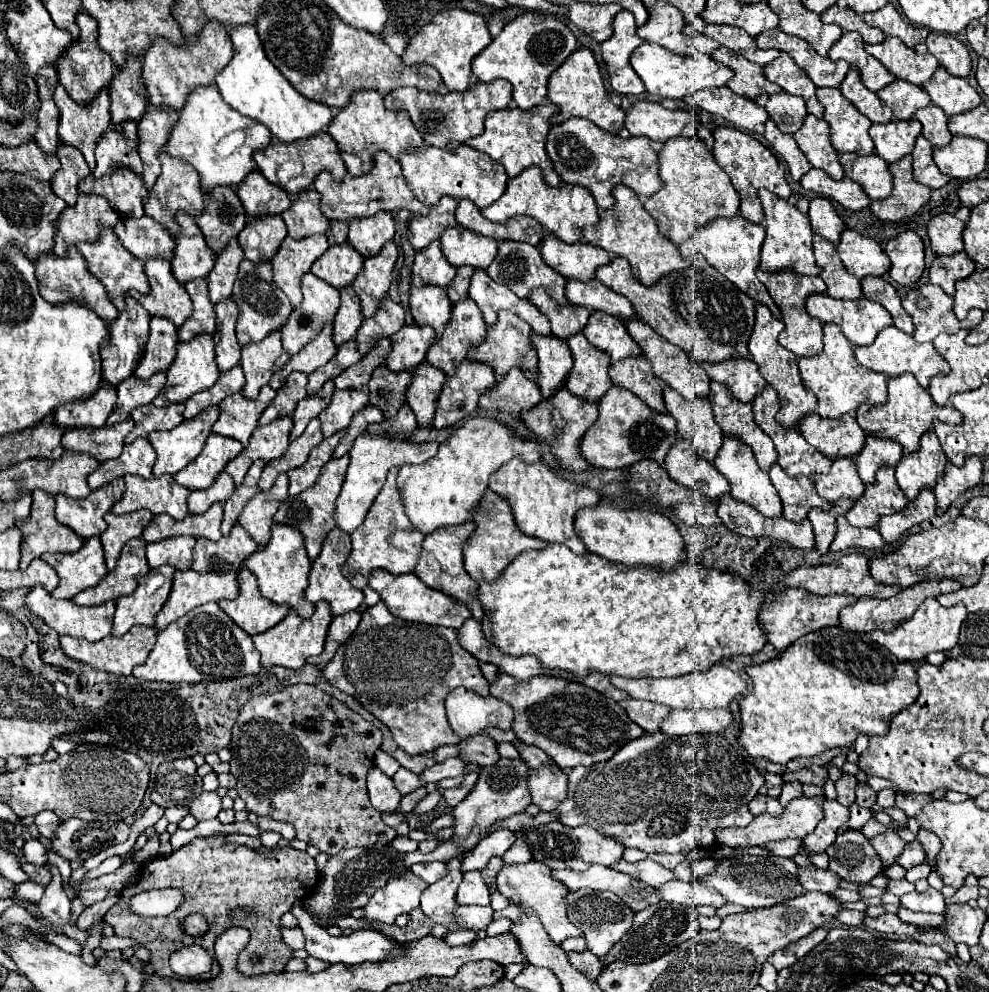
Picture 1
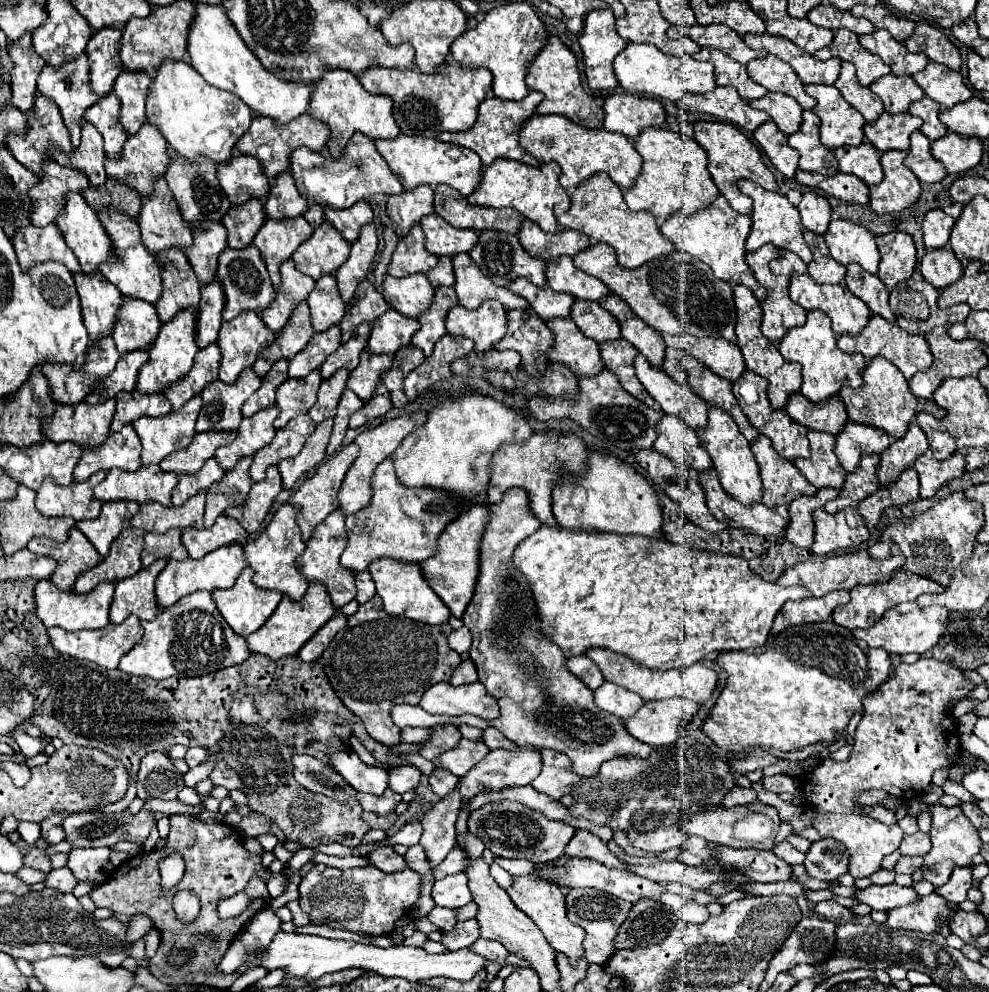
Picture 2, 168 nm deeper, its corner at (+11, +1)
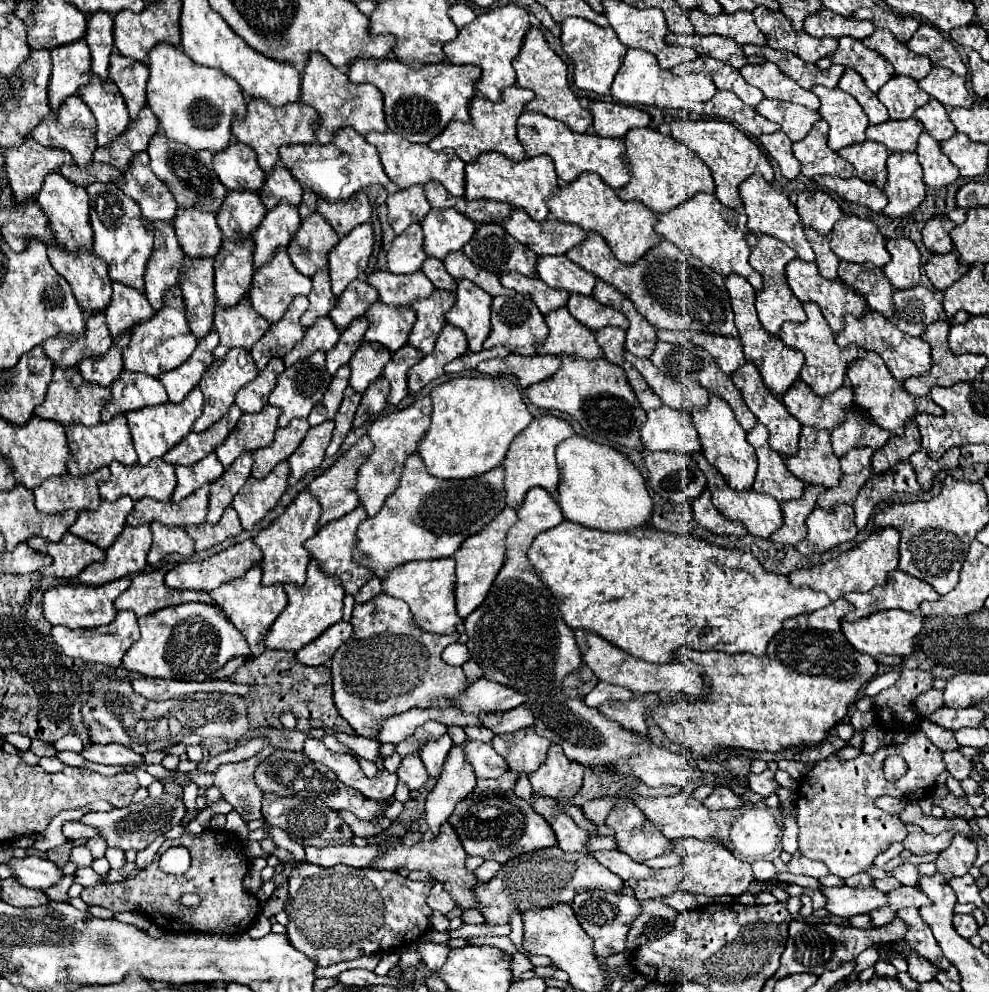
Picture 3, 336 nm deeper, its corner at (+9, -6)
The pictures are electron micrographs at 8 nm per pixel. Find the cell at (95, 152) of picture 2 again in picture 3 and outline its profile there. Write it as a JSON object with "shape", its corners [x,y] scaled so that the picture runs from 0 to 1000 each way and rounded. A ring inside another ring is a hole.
{"shape":[[[71,97],[69,101],[65,101],[61,105],[59,115],[51,115],[47,121],[42,121],[30,133],[30,137],[36,143],[40,143],[40,145],[44,145],[49,149],[65,149],[65,151],[69,151],[73,155],[75,163],[81,165],[83,169],[93,159],[93,153],[97,151],[97,139],[95,139],[95,135],[97,135],[97,119],[93,117],[91,109],[81,101],[81,97]]]}

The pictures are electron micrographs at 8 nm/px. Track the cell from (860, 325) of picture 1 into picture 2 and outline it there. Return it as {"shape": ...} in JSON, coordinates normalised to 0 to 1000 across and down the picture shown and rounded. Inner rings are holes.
{"shape":[[[803,277],[799,283],[799,301],[807,307],[811,307],[815,314],[829,311],[837,316],[841,322],[841,332],[845,338],[868,338],[880,324],[880,311],[872,301],[861,297],[855,287],[827,287],[821,283],[821,279],[815,277]]]}

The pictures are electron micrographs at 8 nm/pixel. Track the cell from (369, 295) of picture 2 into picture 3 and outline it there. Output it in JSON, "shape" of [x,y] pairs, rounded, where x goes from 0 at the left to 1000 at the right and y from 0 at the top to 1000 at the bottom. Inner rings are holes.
{"shape":[[[356,282],[356,286],[352,286],[352,290],[342,298],[342,304],[332,319],[342,333],[348,333],[354,323],[364,321],[380,302],[382,294],[370,282]]]}

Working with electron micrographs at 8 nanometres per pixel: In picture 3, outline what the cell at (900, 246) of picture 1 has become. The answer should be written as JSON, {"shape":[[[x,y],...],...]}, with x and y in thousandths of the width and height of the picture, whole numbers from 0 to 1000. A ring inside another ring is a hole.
{"shape":[[[904,240],[896,244],[902,262],[894,268],[894,276],[906,292],[922,290],[930,284],[930,254],[918,240]]]}

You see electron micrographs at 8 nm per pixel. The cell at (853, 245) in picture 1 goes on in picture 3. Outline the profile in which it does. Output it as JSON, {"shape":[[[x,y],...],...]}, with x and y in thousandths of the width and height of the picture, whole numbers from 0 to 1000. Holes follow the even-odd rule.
{"shape":[[[855,218],[847,222],[839,234],[839,250],[849,262],[880,264],[888,270],[898,266],[900,258],[896,252],[896,242],[880,222],[868,218]]]}

